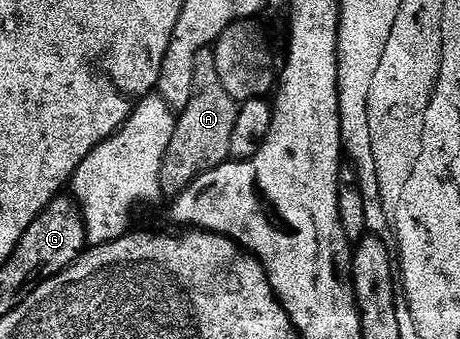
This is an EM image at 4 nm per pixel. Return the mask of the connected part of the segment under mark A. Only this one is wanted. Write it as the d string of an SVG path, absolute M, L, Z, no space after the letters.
M214 50L199 51L193 65L193 97L189 97L189 105L178 112L173 141L169 141L169 149L165 149L165 161L161 161L159 176L164 196L180 195L189 189L189 185L193 185L193 181L197 181L197 177L217 169L231 159L229 144L238 112L239 104L233 97L229 97L229 93L225 93L225 85L221 85Z

